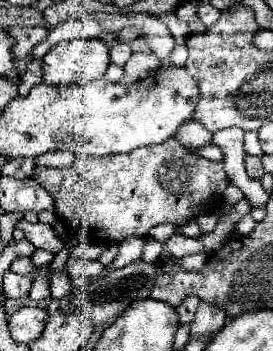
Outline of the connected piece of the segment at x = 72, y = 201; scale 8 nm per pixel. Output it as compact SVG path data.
M169 138L163 144L141 146L131 154L111 154L111 156L75 156L71 168L37 168L31 176L37 180L55 200L55 214L63 218L69 226L77 228L85 240L109 240L121 242L127 236L147 236L147 232L163 222L179 224L181 220L197 218L199 214L217 212L223 206L223 192L229 184L223 170L223 162L205 160L195 156L191 150L181 146L175 138Z

